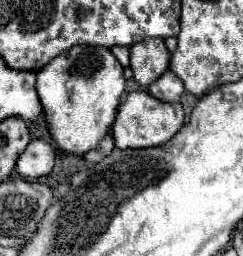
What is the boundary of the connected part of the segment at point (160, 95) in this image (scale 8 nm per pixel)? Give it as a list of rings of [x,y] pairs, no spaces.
[[[166,71],[160,79],[156,79],[156,83],[152,83],[152,87],[148,87],[148,89],[156,99],[166,101],[166,103],[178,103],[182,93],[186,91],[184,83],[170,71]]]

